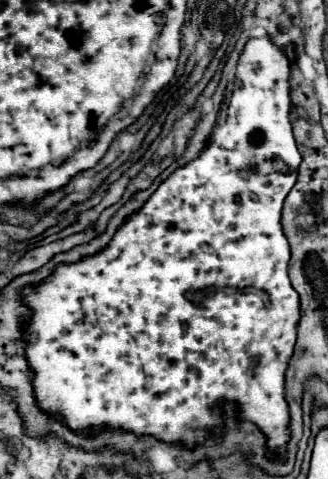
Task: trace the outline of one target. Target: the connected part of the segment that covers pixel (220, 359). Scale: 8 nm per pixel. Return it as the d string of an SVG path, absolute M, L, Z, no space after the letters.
M269 38L249 40L237 64L233 96L227 100L227 106L223 106L209 146L199 154L199 158L189 162L185 168L175 170L145 202L145 206L127 218L127 222L117 230L111 244L103 252L77 264L59 264L43 284L23 290L25 304L33 308L33 318L23 338L27 340L27 362L35 372L35 398L43 410L55 412L55 416L63 418L69 428L87 434L99 428L123 428L135 434L151 434L159 440L181 442L193 448L197 442L205 440L209 428L221 424L221 414L215 404L221 400L237 400L241 404L241 418L251 420L261 428L271 450L283 450L285 442L289 440L289 408L285 402L283 374L293 354L297 336L295 326L299 322L299 296L291 288L287 276L289 244L279 222L283 200L297 180L297 168L301 162L301 154L289 124L289 71L290 61L287 56Z

